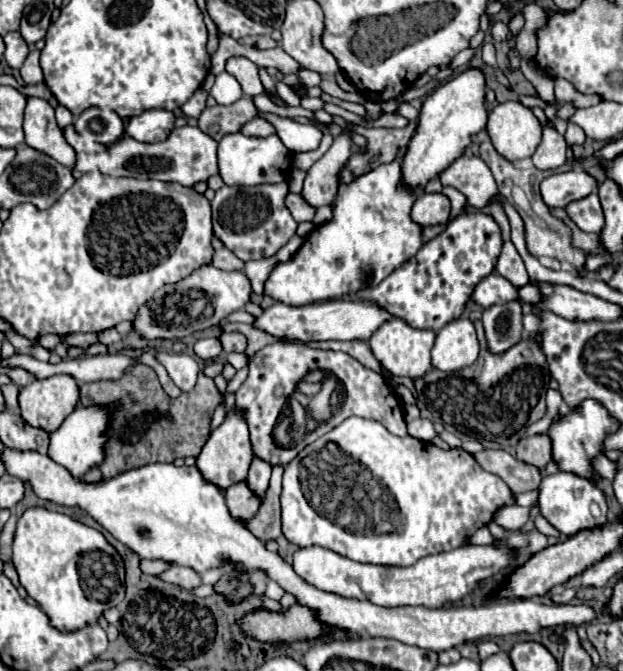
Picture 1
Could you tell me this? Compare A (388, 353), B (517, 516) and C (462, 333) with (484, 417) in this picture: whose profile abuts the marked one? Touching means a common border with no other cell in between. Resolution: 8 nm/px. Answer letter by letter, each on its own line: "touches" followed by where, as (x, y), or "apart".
A: touches (424, 374)
B: apart
C: touches (464, 366)

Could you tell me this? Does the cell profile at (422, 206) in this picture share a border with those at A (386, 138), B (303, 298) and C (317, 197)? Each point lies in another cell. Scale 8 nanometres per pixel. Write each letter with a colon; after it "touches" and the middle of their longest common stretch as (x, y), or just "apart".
A: apart
B: touches (411, 213)
C: apart

